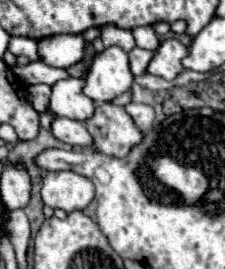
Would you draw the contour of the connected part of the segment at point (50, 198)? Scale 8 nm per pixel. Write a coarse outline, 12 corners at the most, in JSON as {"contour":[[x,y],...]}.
{"contour":[[72,170],[48,172],[42,200],[66,212],[84,210],[92,182]]}

